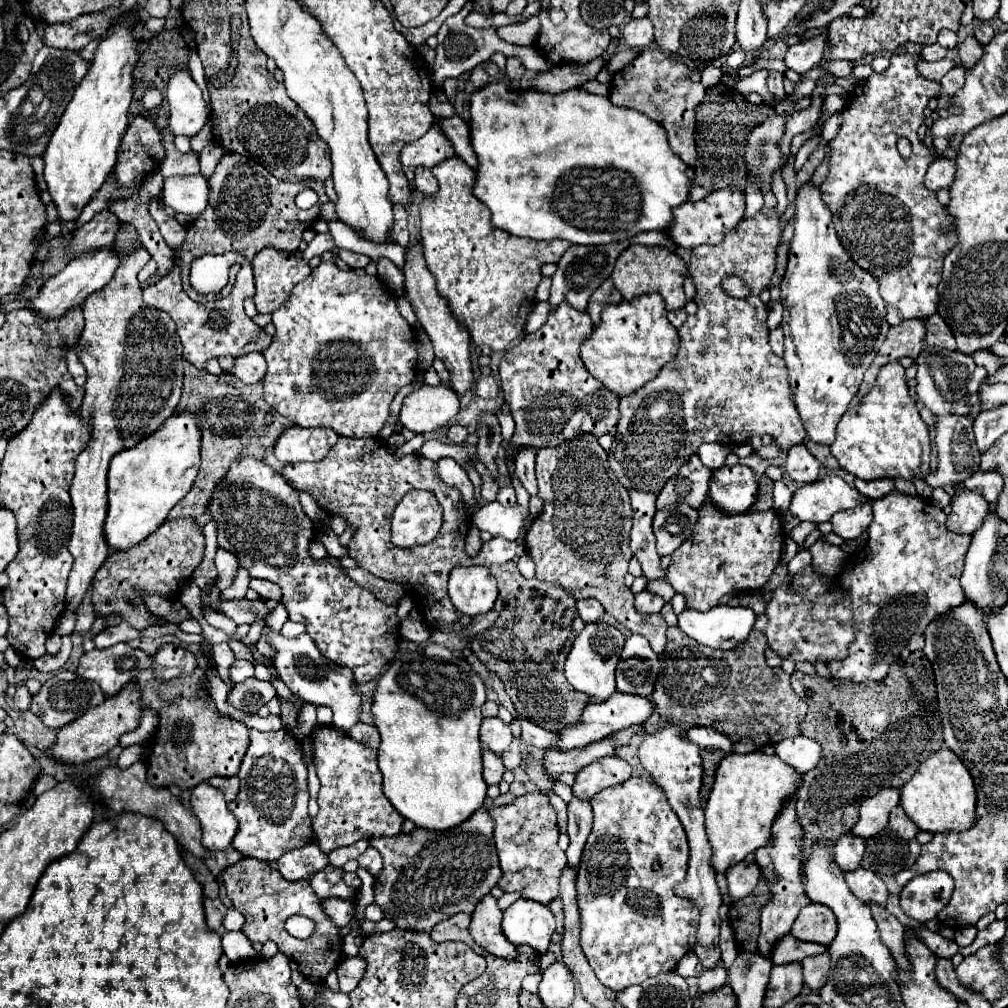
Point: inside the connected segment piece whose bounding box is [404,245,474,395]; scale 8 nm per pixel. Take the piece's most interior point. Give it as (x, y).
(451, 341)

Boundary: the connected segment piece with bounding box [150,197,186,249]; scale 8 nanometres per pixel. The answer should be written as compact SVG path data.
M156 197L150 201L150 213L152 213L154 221L158 223L160 233L162 233L162 237L166 239L166 243L168 243L172 249L180 247L182 241L184 241L184 237L186 237L186 227L182 227L172 215L166 215L166 213L158 207L158 199L156 199Z

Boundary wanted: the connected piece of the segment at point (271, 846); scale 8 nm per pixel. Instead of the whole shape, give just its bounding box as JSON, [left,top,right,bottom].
[228,729,310,861]

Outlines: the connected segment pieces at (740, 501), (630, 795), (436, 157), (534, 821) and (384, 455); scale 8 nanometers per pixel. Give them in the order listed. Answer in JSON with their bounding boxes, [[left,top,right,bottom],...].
[[710,465,758,515],[576,777,700,991],[400,121,454,183],[488,791,568,905],[282,437,524,631]]

